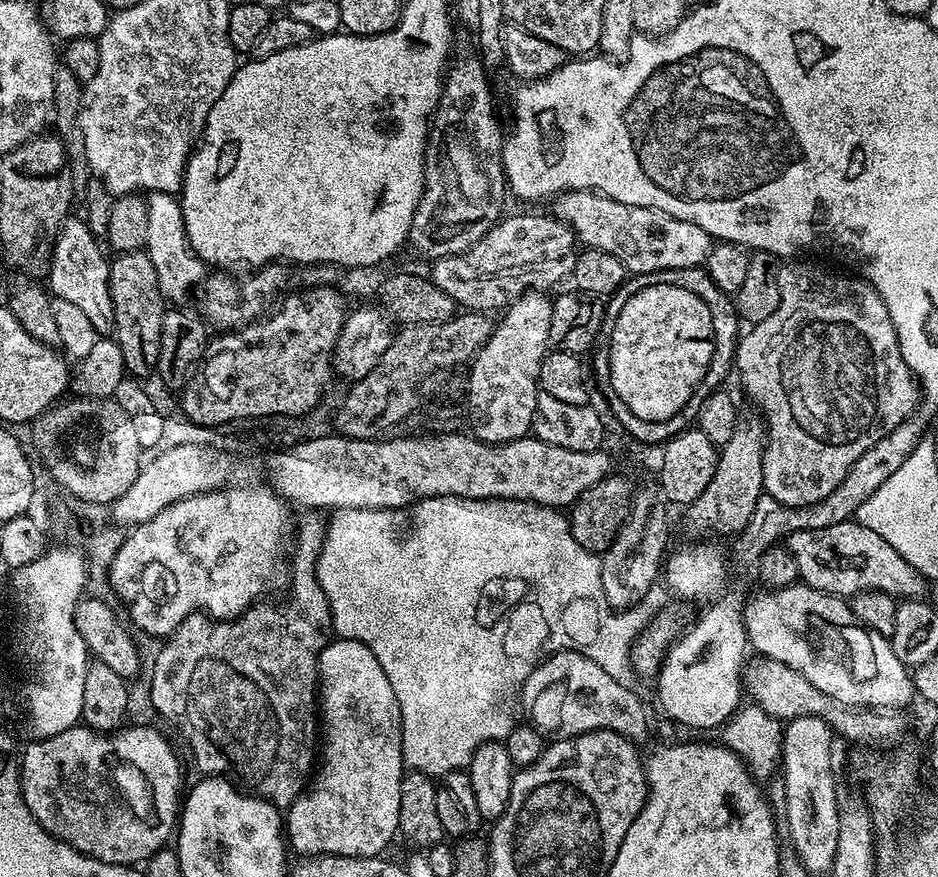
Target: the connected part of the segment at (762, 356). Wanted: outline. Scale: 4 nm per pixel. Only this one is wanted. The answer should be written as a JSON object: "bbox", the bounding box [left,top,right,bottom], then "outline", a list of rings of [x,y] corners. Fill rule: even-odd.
{"bbox":[735,262,922,508],"outline":[[[788,262],[781,267],[778,274],[778,310],[766,318],[766,322],[758,322],[751,325],[741,335],[740,345],[736,347],[735,371],[740,372],[740,384],[748,391],[748,396],[764,411],[762,417],[766,425],[766,443],[764,446],[764,461],[762,462],[762,474],[764,475],[764,492],[767,495],[778,498],[780,504],[785,504],[791,508],[801,508],[811,506],[826,499],[846,478],[850,466],[874,446],[894,426],[898,426],[907,416],[911,416],[917,411],[922,399],[920,386],[916,382],[916,377],[906,366],[902,358],[902,350],[898,342],[898,334],[894,330],[894,322],[890,322],[890,314],[886,310],[886,302],[882,302],[879,294],[872,289],[871,284],[866,280],[861,280],[855,275],[839,276],[836,272],[827,272],[824,268],[811,268],[808,264],[796,264],[800,262]]]}

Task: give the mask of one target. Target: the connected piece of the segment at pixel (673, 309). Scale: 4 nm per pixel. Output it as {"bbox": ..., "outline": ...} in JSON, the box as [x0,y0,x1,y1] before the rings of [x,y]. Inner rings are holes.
{"bbox":[609,286,716,422],"outline":[[[650,286],[646,290],[638,290],[626,306],[622,306],[622,314],[611,325],[609,370],[614,392],[638,418],[658,422],[678,414],[686,402],[695,394],[702,382],[706,370],[710,366],[710,358],[716,352],[716,342],[712,339],[712,323],[710,310],[706,310],[706,302],[690,290],[682,290],[678,286]]]}

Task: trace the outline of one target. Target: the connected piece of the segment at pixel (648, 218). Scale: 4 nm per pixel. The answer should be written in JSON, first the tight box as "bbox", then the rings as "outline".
{"bbox":[554,192,714,273],"outline":[[[565,192],[555,197],[554,216],[568,225],[584,248],[606,250],[624,264],[629,273],[657,272],[667,268],[699,268],[707,261],[714,237],[665,212],[642,206],[626,206],[598,192]]]}

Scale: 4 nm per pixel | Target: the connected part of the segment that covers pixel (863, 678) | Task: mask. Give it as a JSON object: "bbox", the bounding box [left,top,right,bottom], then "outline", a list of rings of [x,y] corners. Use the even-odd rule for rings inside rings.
{"bbox":[744,582,914,710],"outline":[[[797,582],[775,590],[760,590],[760,593],[752,601],[747,601],[744,604],[744,629],[748,632],[749,645],[759,655],[774,658],[778,662],[790,666],[790,670],[798,670],[798,674],[802,674],[802,678],[806,678],[806,682],[810,682],[810,686],[822,690],[822,694],[826,694],[831,700],[835,700],[837,704],[843,704],[850,708],[894,708],[904,710],[907,709],[907,704],[914,700],[914,685],[909,669],[905,668],[902,662],[898,662],[898,654],[894,654],[891,639],[877,632],[868,631],[863,624],[858,622],[858,618],[854,618],[851,607],[839,596],[828,596],[826,593],[814,590],[810,585],[803,582]]]}

